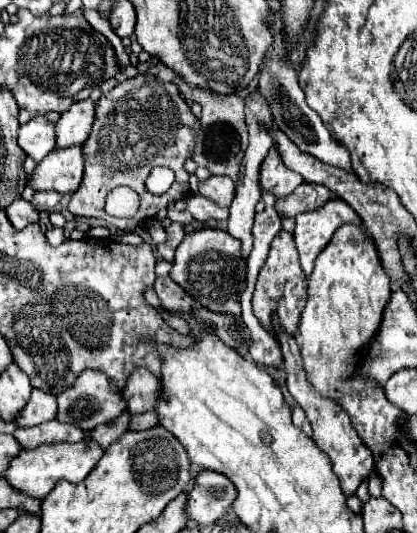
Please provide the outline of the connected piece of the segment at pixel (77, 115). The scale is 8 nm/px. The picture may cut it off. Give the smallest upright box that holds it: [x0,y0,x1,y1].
[56,99,94,147]

